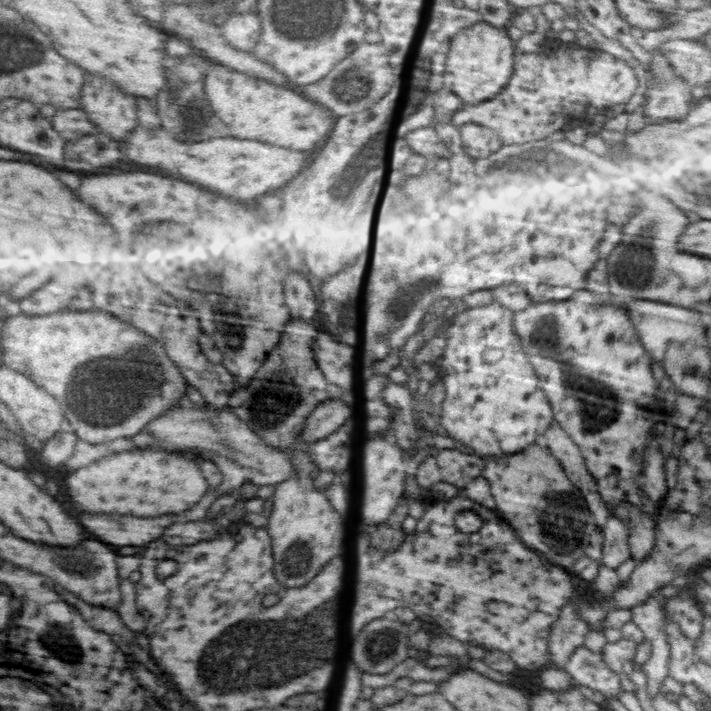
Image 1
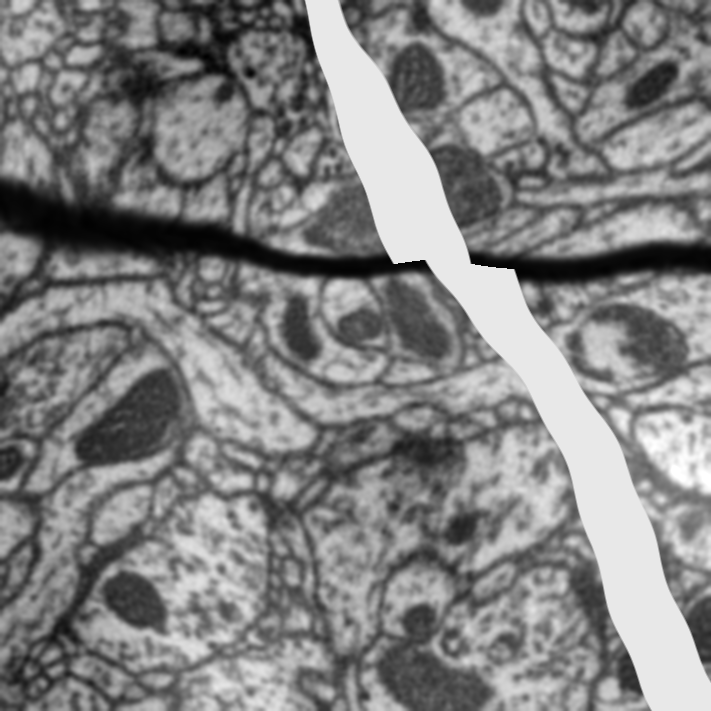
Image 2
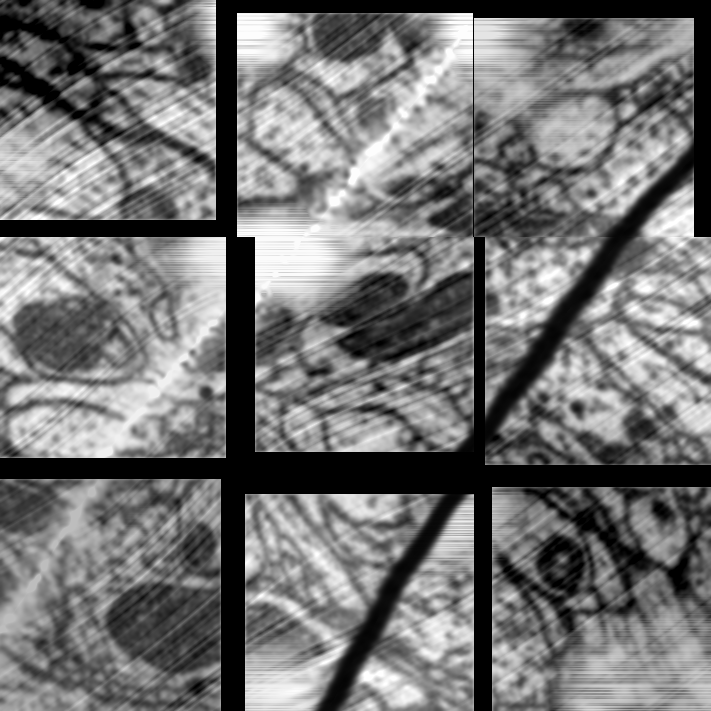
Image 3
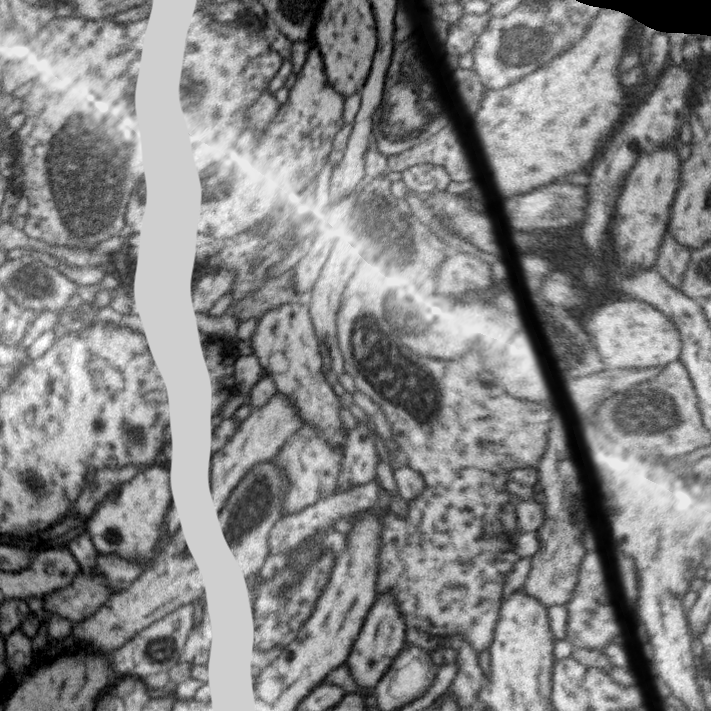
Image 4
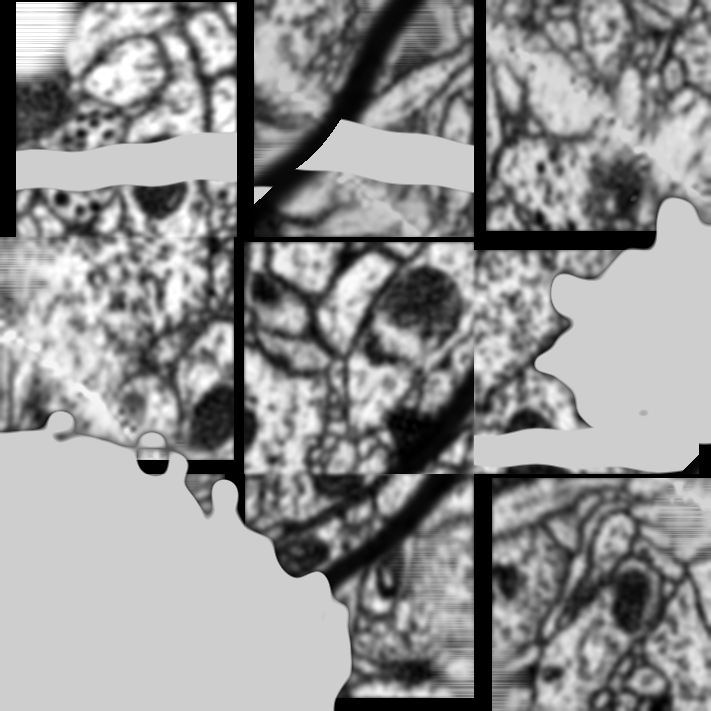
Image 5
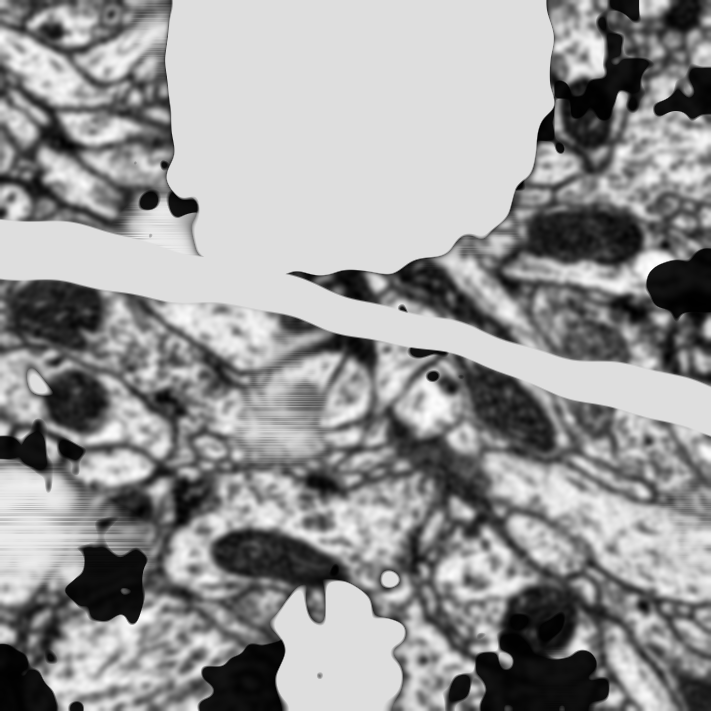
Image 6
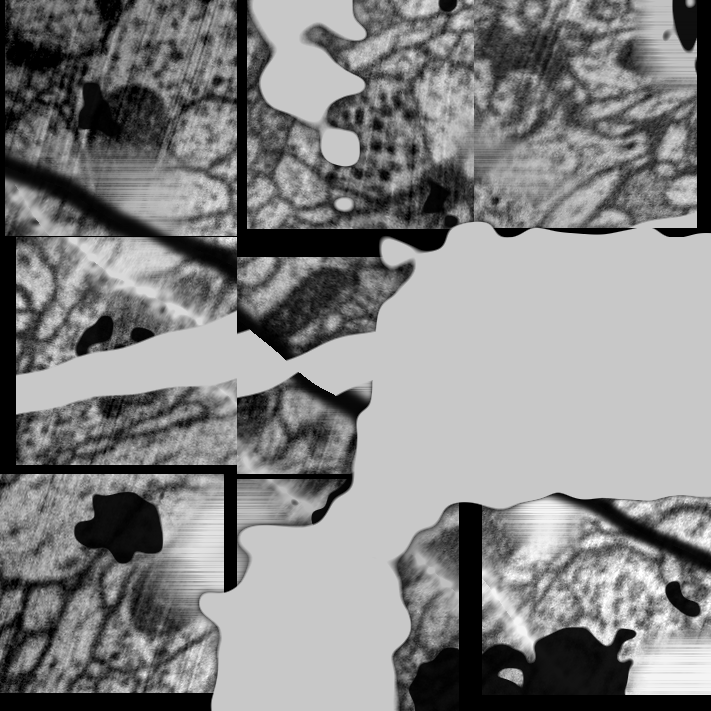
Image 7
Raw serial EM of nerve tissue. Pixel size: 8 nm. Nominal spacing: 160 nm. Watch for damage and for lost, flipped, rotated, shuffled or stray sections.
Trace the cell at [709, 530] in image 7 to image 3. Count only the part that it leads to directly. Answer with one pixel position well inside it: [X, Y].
[53, 432]

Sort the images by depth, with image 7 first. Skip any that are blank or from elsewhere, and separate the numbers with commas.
7, 6, 5, 2, 4, 3, 1

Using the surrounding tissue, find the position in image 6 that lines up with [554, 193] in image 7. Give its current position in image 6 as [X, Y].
[140, 179]

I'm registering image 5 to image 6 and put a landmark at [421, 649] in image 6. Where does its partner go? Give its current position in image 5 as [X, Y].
[549, 323]

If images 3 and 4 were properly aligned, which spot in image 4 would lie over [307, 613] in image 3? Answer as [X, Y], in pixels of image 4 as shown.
[105, 262]

